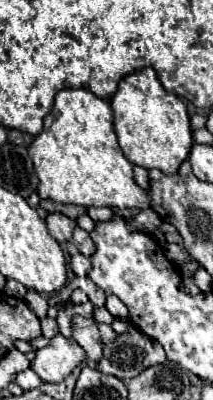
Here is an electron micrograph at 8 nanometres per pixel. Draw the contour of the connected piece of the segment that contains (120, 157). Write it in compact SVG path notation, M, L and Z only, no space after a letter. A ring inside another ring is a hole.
M63 89L55 97L51 113L45 117L43 131L35 135L29 157L39 177L37 193L67 205L113 207L113 209L149 209L149 193L133 179L133 165L119 149L113 131L111 105L87 89Z

